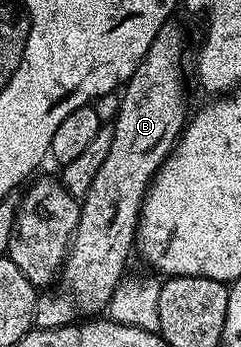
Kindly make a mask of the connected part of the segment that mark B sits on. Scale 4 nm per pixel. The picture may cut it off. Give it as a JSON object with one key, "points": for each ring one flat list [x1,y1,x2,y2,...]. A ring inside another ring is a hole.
{"points":[[169,21,157,37,153,37,149,53,145,53,133,77,123,84,119,97,119,112,111,127,113,146,101,169,97,169,89,193,81,196,77,229,63,263,61,278,54,289,35,296,33,324,38,330,57,329,102,312,126,274,125,263,137,239,143,198,185,126,183,35,174,27,174,22]]}

